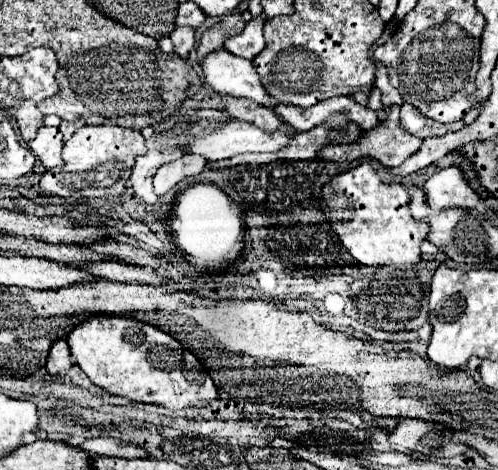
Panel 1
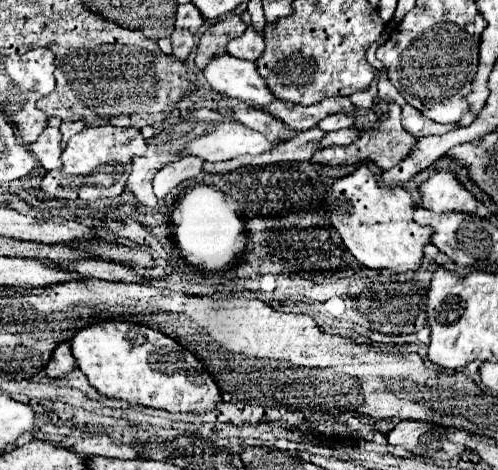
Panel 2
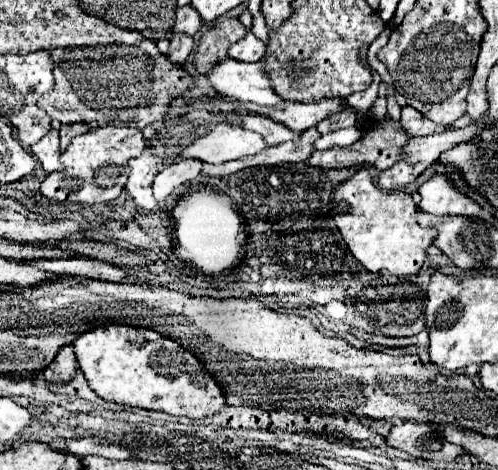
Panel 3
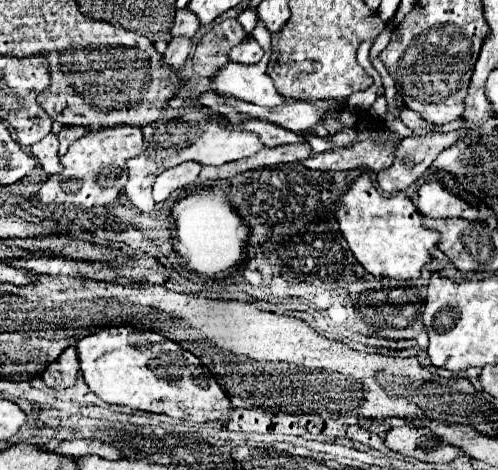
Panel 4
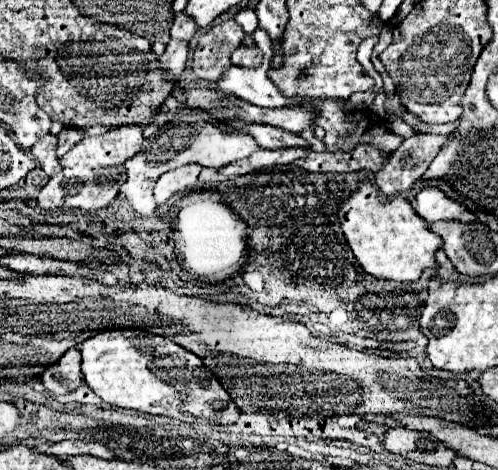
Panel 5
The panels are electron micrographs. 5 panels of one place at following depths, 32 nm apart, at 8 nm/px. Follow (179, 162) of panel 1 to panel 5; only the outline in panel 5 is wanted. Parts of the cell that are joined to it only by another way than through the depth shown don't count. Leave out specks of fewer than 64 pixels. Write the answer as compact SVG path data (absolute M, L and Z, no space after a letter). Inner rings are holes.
M186 164L176 170L170 170L168 174L162 174L154 186L154 200L156 204L164 204L172 194L192 190L198 182L202 166L198 164Z

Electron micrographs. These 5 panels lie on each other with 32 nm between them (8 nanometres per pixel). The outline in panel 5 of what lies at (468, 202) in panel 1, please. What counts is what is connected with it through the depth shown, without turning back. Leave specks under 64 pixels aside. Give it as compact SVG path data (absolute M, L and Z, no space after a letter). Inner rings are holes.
M424 186L416 200L414 200L416 214L422 216L424 220L462 220L462 222L474 222L476 212L468 210L464 204L458 200L450 198L446 192L442 192L438 186Z

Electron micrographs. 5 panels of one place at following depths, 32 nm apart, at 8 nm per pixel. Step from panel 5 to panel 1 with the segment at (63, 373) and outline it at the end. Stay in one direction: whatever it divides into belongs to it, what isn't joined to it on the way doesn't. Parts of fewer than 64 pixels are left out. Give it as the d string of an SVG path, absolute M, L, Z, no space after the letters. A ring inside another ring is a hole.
M58 338L52 342L50 346L50 352L48 352L48 362L46 362L46 368L50 374L60 374L64 372L66 368L70 368L74 362L72 362L72 354L70 354L70 348L66 344L64 338Z

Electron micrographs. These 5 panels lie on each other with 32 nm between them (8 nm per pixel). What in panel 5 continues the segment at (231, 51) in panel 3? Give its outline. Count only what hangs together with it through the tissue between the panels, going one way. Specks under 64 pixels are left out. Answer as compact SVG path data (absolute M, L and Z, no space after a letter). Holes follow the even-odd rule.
M242 44L232 52L230 60L232 60L232 64L252 66L254 68L254 66L260 66L260 62L262 62L262 50L256 44L252 44L252 46Z

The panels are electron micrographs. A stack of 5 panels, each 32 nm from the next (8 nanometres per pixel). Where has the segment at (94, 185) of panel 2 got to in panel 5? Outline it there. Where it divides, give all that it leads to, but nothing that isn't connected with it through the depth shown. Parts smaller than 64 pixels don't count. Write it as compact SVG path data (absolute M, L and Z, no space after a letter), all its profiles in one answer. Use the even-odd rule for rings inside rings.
M138 125L118 126L112 128L104 134L98 136L86 136L82 138L78 144L74 144L62 158L62 176L50 178L48 184L40 190L38 194L38 206L42 210L62 210L62 208L74 208L74 210L82 210L82 212L94 212L98 208L108 206L120 192L120 184L124 182L124 162L132 156L136 156L142 150L143 143L142 128Z

